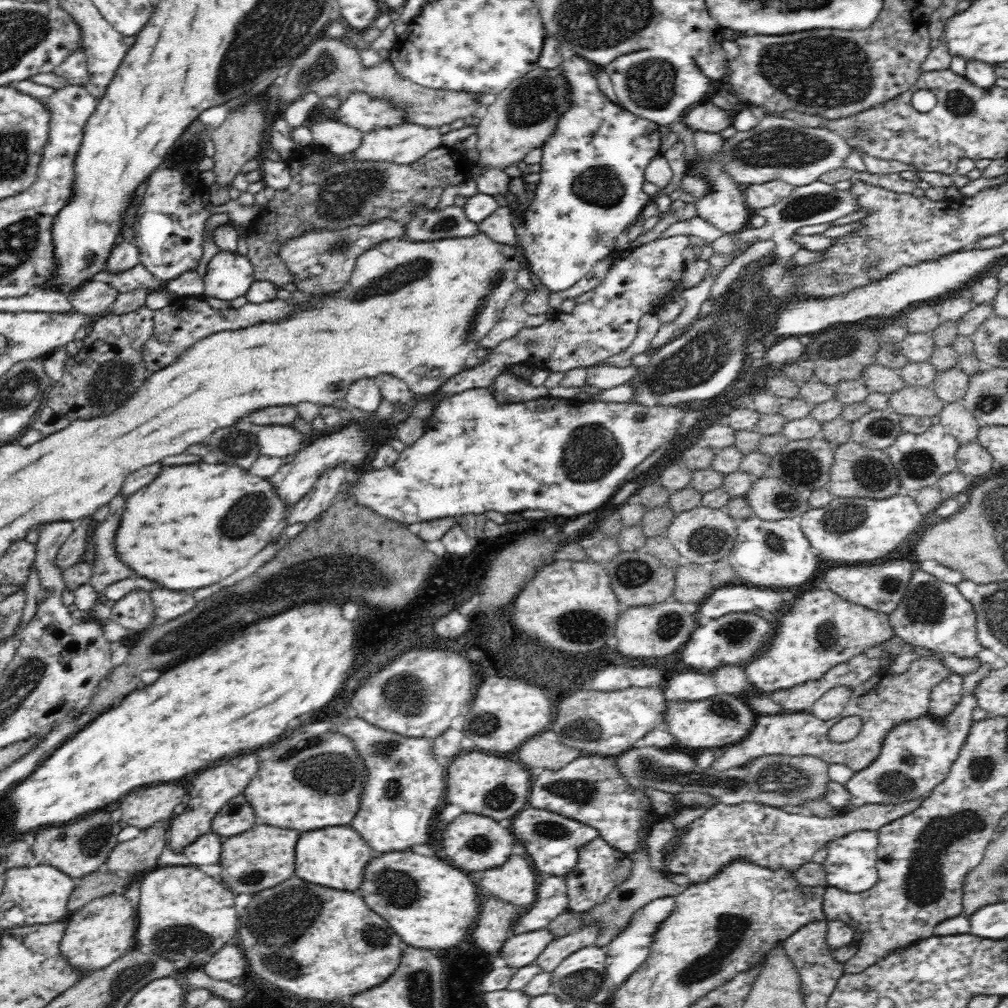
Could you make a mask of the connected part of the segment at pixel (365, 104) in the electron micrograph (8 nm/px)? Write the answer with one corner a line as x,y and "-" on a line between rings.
361,92
350,94
338,110
329,113
343,124
353,126
363,133
379,126
392,126
406,124
404,113
400,109
394,109
385,100
368,98

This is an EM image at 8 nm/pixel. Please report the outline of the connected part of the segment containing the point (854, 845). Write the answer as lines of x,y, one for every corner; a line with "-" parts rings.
856,830
831,842
823,862
826,867
827,885
842,889
846,894
870,890
878,882
878,844
879,831
874,830

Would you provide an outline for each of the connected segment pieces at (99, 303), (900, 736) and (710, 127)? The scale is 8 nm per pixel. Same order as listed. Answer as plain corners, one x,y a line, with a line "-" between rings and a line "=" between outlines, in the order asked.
86,280
73,291
69,291
67,299
74,311
89,315
107,310
117,294
117,290
109,283
=
983,663
980,670
966,674
962,682
962,702
958,708
944,720
937,722
929,715
904,722
887,734
882,753
864,770
859,770
848,782
846,789
856,804
873,805
904,802
918,797
926,798
933,788
946,780
950,767
958,758
970,730
972,708
977,706
973,697
973,688
981,678
990,672
990,665
=
701,102
696,105
694,110
689,110
682,119
682,125
690,132
710,132
720,133
728,127
732,127
737,115
741,112
741,108
735,110
724,110
714,106
714,104
706,104

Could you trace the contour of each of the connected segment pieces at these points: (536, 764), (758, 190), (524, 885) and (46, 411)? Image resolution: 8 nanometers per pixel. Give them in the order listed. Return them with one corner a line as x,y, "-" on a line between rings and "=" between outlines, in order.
542,736
526,739
518,746
516,754
520,762
526,764
525,768
538,768
538,771
541,769
558,770
575,758
586,756
578,750
558,744
558,742
550,742
=
770,181
764,184
750,185
743,192
745,203
751,210
760,210
767,206
774,206
782,199
790,196
795,186
784,181
=
515,844
506,862
483,870
478,884
484,894
498,896
524,909
534,902
540,879
541,875
532,865
526,849
=
146,305
127,313
107,313
99,317
88,327
82,348
75,355
68,356
62,379
48,392
44,406
38,410
38,418
29,424
29,429
38,430
44,439
50,434
56,434
58,430
64,430
66,426
70,426
70,422
76,422
78,418
102,418
103,415
118,410
118,406
122,406
122,402
126,402
126,398
130,398
153,374
146,368
142,358
144,346
152,338
153,332
154,311

